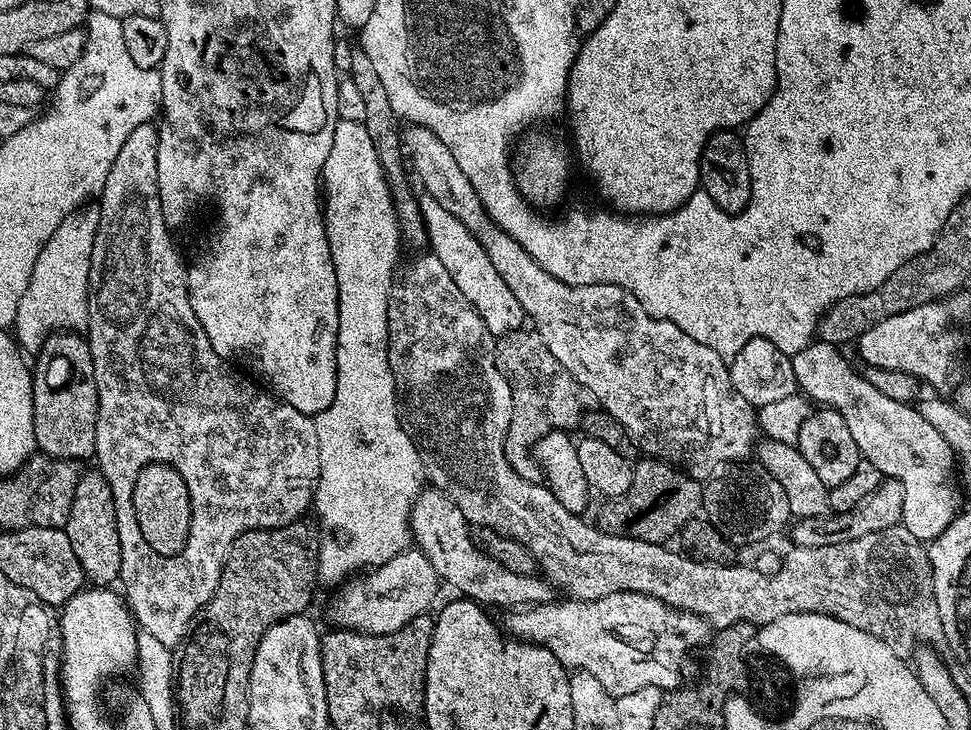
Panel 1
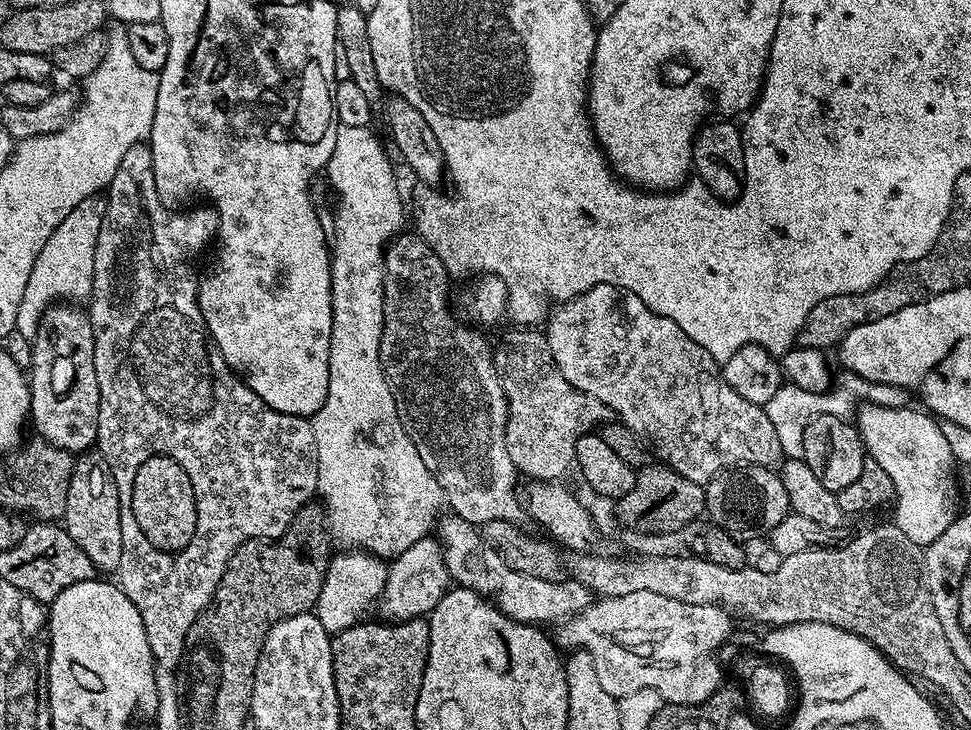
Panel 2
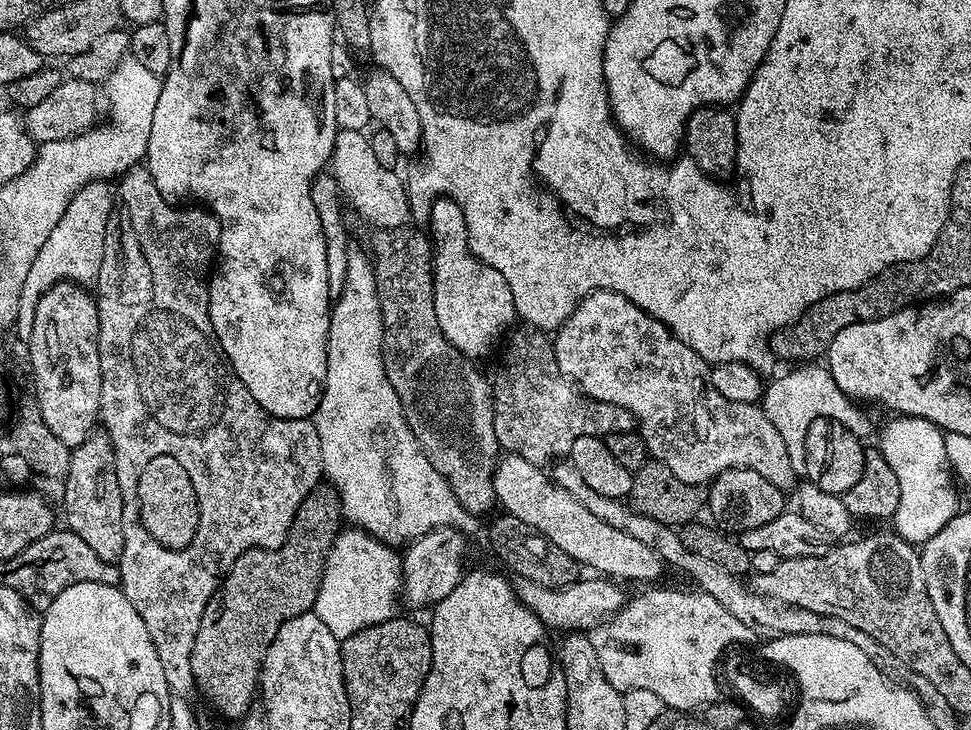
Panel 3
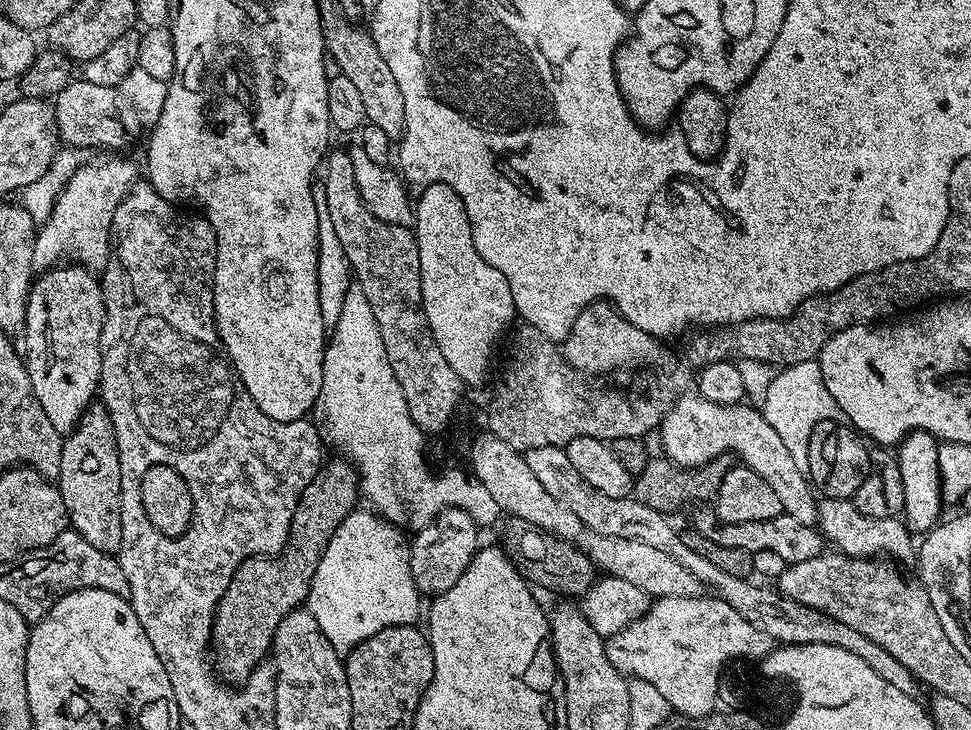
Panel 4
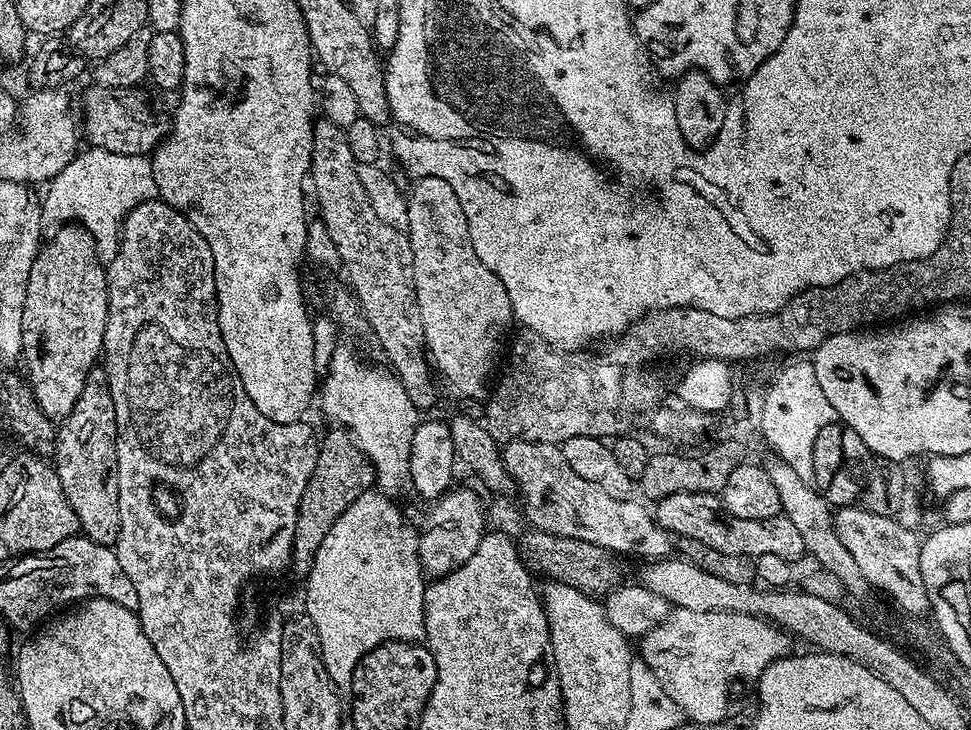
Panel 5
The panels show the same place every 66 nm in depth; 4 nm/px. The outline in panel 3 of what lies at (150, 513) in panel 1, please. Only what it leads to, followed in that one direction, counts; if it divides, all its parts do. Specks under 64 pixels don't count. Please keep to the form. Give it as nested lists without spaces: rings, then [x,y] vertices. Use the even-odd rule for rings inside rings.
[[[159,455],[146,462],[138,479],[136,501],[141,523],[162,547],[181,551],[192,542],[199,524],[197,494],[190,476],[172,455]]]

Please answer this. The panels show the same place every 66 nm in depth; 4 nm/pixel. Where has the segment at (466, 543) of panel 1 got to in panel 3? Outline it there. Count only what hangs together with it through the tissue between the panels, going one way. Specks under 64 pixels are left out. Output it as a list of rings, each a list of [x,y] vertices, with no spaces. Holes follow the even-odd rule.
[[[581,578],[570,586],[547,588],[538,586],[538,582],[517,579],[514,587],[516,597],[524,603],[544,627],[549,630],[561,628],[561,633],[567,634],[573,630],[591,630],[600,624],[606,624],[611,616],[616,615],[626,603],[626,595],[619,583],[611,578]]]

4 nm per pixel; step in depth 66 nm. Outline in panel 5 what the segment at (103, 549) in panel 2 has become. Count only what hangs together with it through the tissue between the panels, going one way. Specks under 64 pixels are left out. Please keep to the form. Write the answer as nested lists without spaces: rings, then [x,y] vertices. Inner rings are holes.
[[[97,366],[90,370],[82,386],[82,394],[78,394],[78,402],[74,402],[74,410],[70,410],[65,420],[59,421],[54,445],[54,467],[58,474],[58,482],[62,482],[62,490],[74,514],[78,514],[80,532],[99,544],[115,545],[122,526],[122,518],[118,514],[116,415],[114,414],[114,398],[108,389],[108,375],[103,367]]]

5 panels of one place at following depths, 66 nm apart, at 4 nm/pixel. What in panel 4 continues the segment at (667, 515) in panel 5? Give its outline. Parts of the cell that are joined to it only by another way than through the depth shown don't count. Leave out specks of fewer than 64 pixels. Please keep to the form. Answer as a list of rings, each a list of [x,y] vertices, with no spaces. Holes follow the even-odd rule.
[[[700,506],[690,521],[691,527],[696,528],[706,538],[718,542],[718,546],[730,546],[734,550],[746,550],[754,553],[760,550],[771,550],[779,557],[784,558],[787,565],[806,562],[806,558],[814,558],[821,555],[822,536],[815,527],[807,524],[799,524],[796,519],[783,514],[774,518],[762,518],[762,522],[734,522],[733,524],[722,524],[714,518],[711,507]]]

